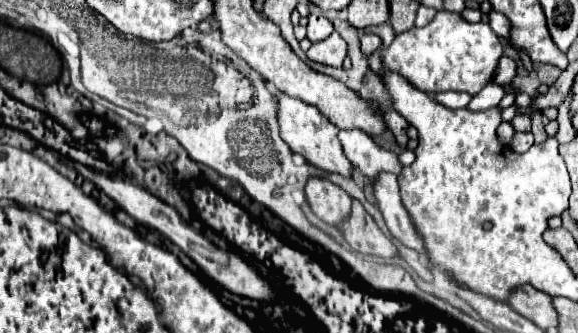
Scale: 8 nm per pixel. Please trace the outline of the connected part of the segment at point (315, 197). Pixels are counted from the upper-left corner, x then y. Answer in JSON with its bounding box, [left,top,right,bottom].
[305,178,351,226]

